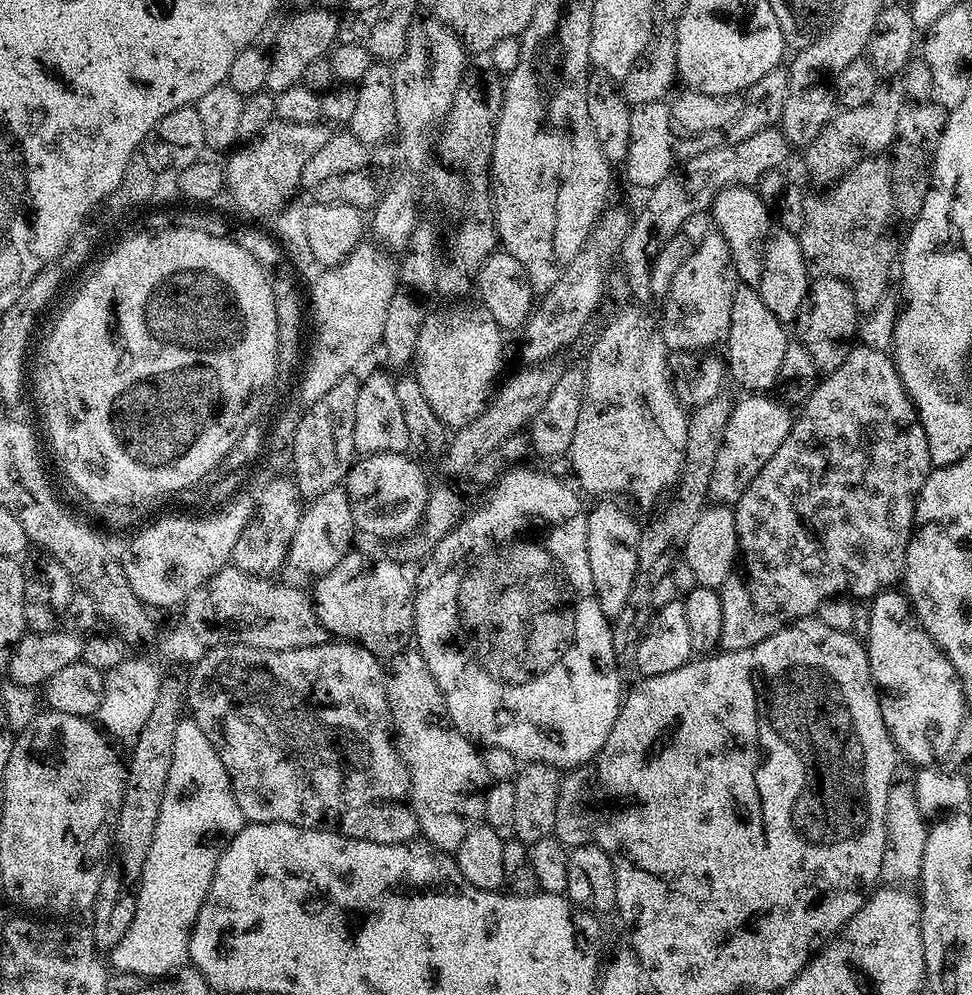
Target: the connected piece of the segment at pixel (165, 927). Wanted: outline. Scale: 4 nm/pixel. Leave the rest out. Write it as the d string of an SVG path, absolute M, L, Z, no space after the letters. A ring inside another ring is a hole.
M181 718L178 734L174 734L174 762L170 762L170 778L166 778L166 794L162 798L162 814L158 814L158 830L154 830L154 842L150 842L150 854L146 854L146 866L136 893L134 922L130 922L126 938L122 938L122 942L118 942L110 952L110 964L117 973L159 978L172 975L189 963L192 927L198 918L198 910L202 910L206 902L222 842L237 836L245 823L232 793L226 766L222 766L222 758L218 758L218 750L214 750L210 738L202 734L202 726L198 726L196 720Z

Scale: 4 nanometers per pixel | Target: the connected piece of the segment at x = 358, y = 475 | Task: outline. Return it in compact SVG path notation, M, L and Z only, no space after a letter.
M387 452L357 459L348 472L346 491L352 521L368 536L377 536L383 542L409 536L424 517L430 483L424 472L403 452Z

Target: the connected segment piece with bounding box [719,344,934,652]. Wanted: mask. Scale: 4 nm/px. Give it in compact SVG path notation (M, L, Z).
M865 344L853 346L850 354L846 354L846 362L842 362L838 370L827 373L817 383L807 400L803 401L800 410L801 412L793 419L786 442L782 442L782 446L778 446L777 452L774 453L774 458L770 458L770 462L766 462L766 466L758 470L758 478L754 478L754 482L746 486L742 498L734 505L740 547L738 563L730 578L724 583L724 587L719 589L722 602L722 634L719 647L725 652L746 650L770 638L770 634L782 630L796 620L815 617L822 602L830 598L871 598L881 590L895 589L904 579L906 550L912 537L912 528L916 524L916 498L922 486L926 486L926 478L932 473L934 465L930 458L930 442L926 442L926 430L922 426L919 414L916 413L915 406L912 405L912 399L902 386L896 363L888 352L870 350L870 346Z

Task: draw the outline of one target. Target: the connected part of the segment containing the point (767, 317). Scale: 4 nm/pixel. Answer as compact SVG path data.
M737 286L734 290L734 306L730 306L730 330L726 341L728 356L726 368L738 383L752 394L764 394L778 384L782 370L782 358L790 343L790 332L785 321L774 318L773 312L762 303L754 290Z

